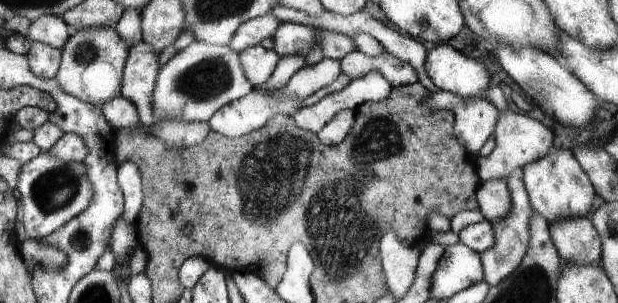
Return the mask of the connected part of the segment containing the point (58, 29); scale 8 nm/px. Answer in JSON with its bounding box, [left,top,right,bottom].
[25,16,77,50]

